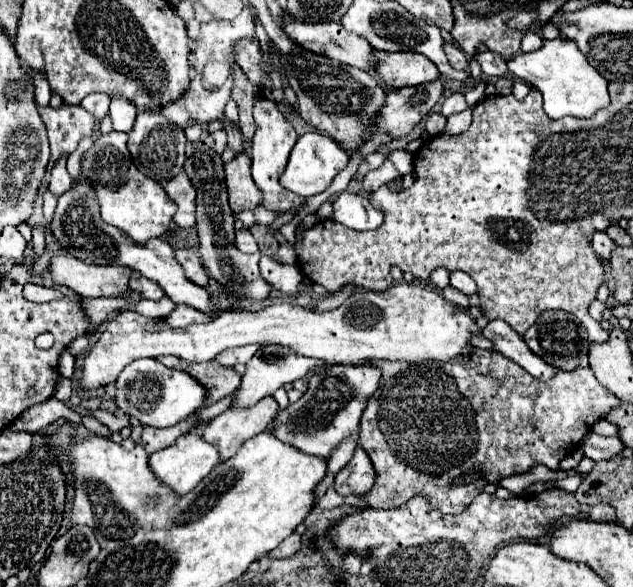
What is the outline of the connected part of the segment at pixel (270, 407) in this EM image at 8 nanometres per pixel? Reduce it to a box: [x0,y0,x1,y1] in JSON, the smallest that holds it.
[202,397,278,461]

